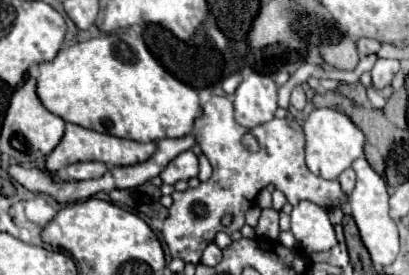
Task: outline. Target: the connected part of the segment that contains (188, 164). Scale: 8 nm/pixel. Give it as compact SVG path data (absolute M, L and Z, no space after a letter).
M184 151L166 165L166 169L160 173L160 179L168 185L174 185L180 179L188 181L190 177L196 175L198 175L198 157L192 151Z

